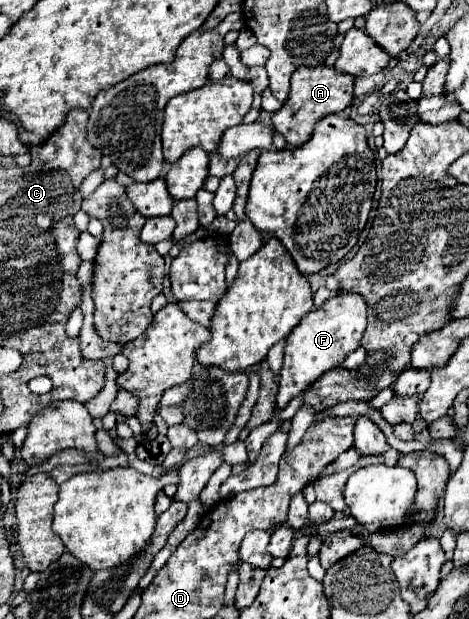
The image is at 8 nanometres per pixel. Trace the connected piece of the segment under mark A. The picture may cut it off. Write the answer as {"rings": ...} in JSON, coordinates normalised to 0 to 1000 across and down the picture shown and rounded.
{"rings":[[[695,105],[640,108],[623,121],[623,141],[618,141],[614,163],[580,189],[584,212],[606,218],[618,237],[640,237],[665,221],[670,202],[687,189],[733,179],[742,170],[751,170],[751,163],[755,163],[755,124],[751,121],[716,118],[712,108],[695,108]]]}

